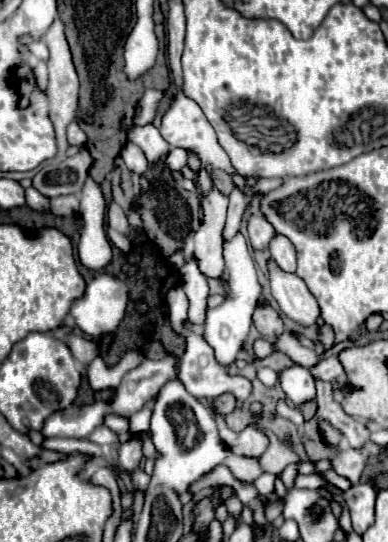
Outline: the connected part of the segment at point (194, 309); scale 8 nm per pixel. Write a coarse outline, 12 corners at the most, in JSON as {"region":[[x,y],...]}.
{"region":[[195,258],[185,264],[181,286],[189,296],[189,320],[203,324],[207,278]]}

